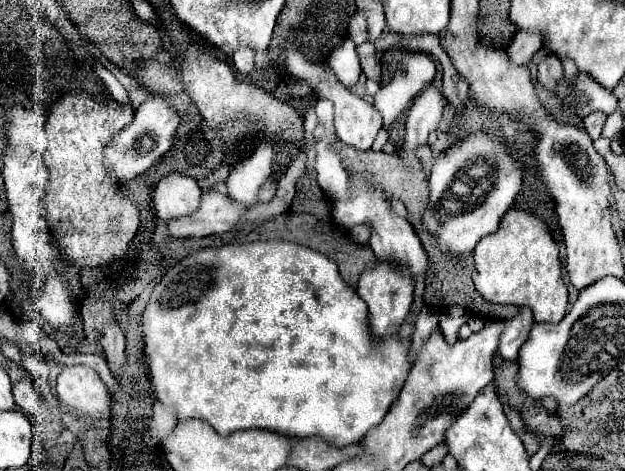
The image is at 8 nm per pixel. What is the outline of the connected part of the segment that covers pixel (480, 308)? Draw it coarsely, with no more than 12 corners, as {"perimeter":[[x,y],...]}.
{"perimeter":[[417,233],[429,251],[425,305],[463,305],[471,315],[511,319],[513,305],[485,301],[473,285],[473,257],[443,253],[429,233]]}

